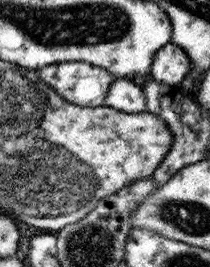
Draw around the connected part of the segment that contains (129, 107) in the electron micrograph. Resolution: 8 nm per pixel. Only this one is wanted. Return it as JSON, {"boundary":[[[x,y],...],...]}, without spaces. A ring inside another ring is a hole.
{"boundary":[[[115,79],[106,91],[103,105],[126,113],[145,112],[146,96],[136,79]]]}

